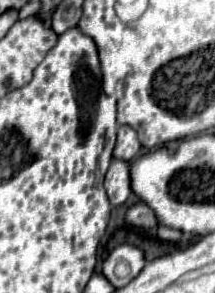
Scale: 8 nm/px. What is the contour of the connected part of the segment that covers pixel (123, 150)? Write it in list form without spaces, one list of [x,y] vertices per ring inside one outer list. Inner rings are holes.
[[[120,126],[116,148],[114,148],[114,158],[134,158],[138,150],[140,150],[140,142],[138,142],[136,130],[130,126]]]

